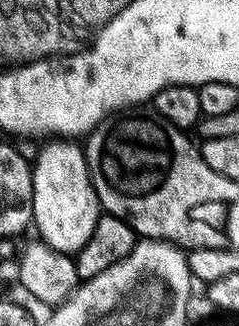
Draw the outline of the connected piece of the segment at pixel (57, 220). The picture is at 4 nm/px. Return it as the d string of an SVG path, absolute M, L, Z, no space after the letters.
M51 140L48 146L39 146L39 154L33 163L33 212L31 221L33 230L45 244L49 244L57 252L72 256L85 248L89 236L93 236L93 228L97 228L97 220L101 213L99 197L91 183L91 173L87 167L87 156L84 147L75 140Z

